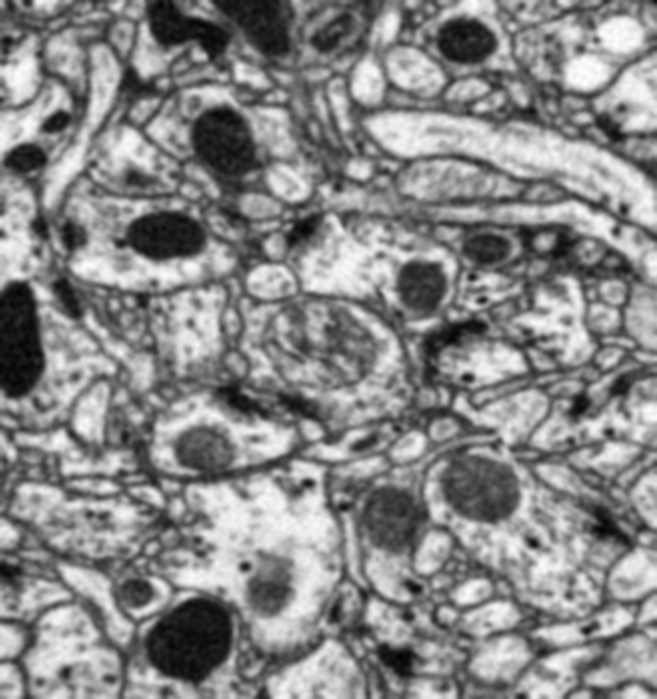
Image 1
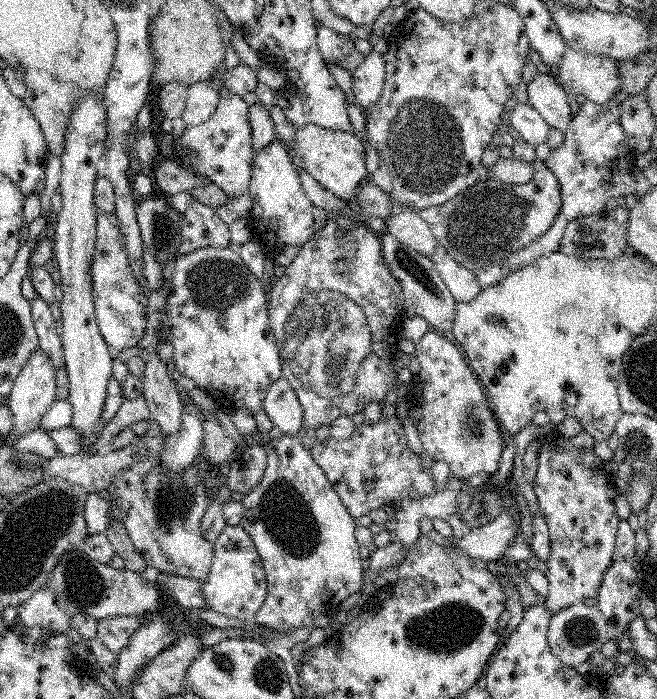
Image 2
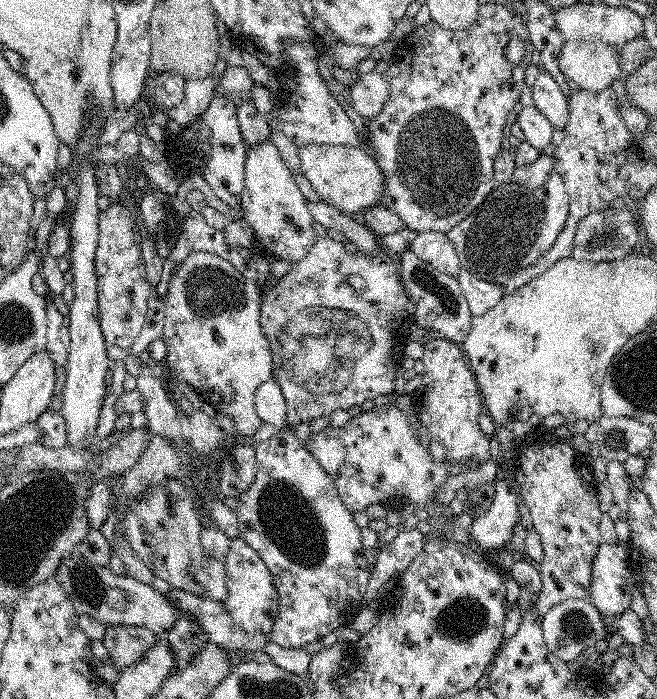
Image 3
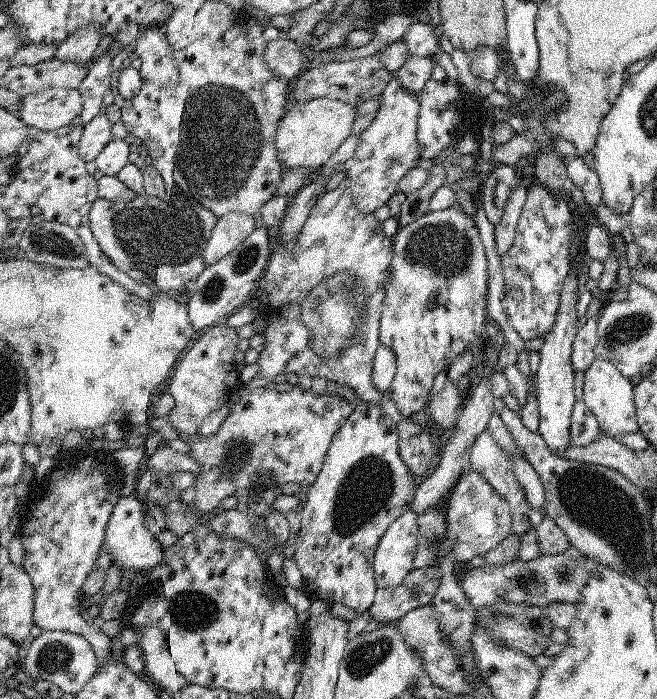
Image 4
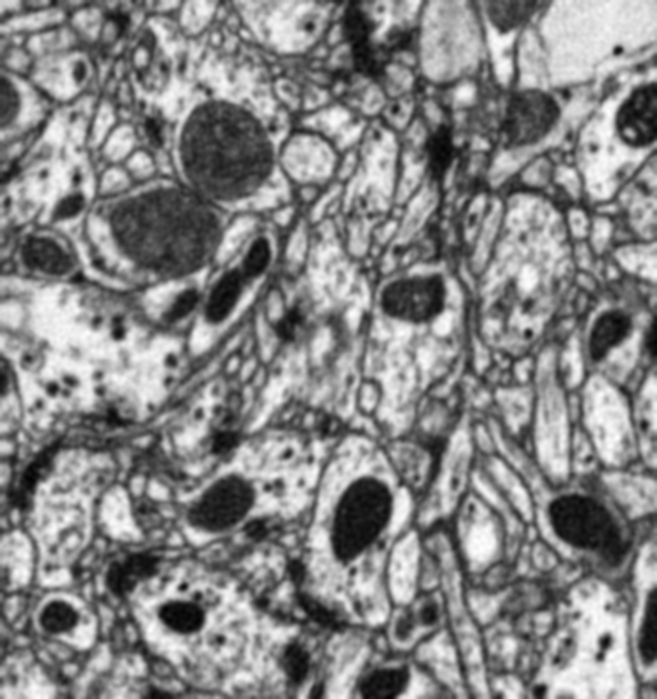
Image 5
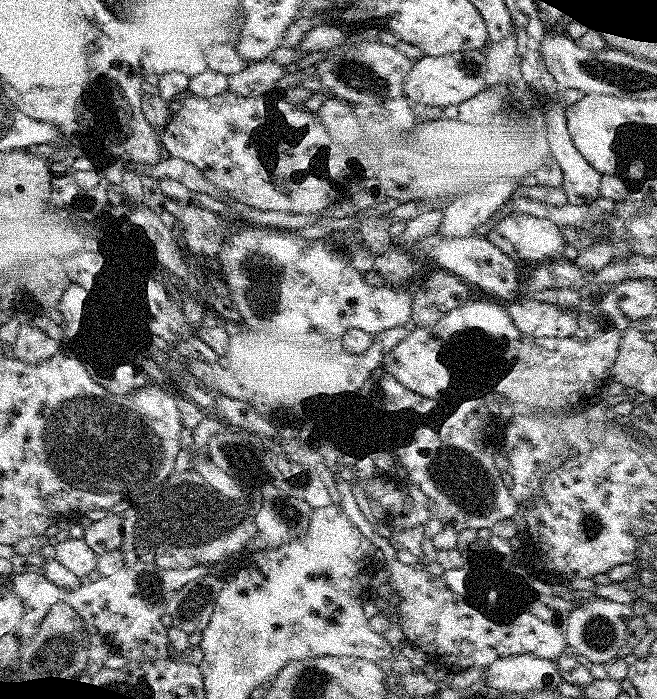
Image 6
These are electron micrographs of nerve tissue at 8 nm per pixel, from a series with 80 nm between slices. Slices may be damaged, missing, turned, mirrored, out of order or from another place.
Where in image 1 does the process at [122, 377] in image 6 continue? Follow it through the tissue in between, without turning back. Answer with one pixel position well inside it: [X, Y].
[506, 422]

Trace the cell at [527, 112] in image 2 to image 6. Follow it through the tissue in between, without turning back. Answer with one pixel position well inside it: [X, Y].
[74, 553]

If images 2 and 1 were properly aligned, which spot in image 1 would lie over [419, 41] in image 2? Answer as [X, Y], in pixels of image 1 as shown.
[595, 541]

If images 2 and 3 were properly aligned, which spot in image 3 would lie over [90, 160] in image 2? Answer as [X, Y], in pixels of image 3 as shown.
[93, 150]

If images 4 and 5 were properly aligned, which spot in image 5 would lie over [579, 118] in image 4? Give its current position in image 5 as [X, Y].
[565, 126]

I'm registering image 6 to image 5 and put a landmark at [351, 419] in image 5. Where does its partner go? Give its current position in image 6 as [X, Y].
[378, 358]

